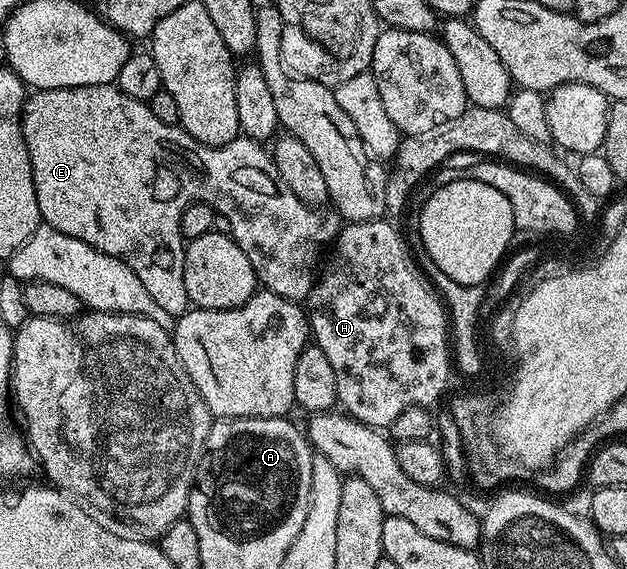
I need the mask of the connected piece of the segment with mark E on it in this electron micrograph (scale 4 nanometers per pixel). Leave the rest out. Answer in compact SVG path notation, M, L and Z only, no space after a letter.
M112 84L33 91L25 99L24 113L20 116L20 121L22 122L22 134L26 138L26 150L32 159L32 177L34 178L34 190L38 194L41 221L62 234L70 234L70 238L78 238L82 242L102 250L102 254L110 254L114 258L126 262L126 266L130 266L130 270L134 270L134 274L138 274L138 279L142 282L142 286L146 286L147 292L153 296L154 302L158 302L158 306L162 306L162 310L166 310L166 314L174 317L182 315L190 307L184 277L186 241L180 229L182 210L186 210L188 204L208 204L216 209L223 219L225 216L230 223L236 224L237 233L235 232L235 235L242 238L244 252L252 260L257 281L262 282L267 291L276 292L282 298L297 302L307 301L310 290L316 282L322 257L329 245L335 241L336 233L342 227L341 217L335 211L313 210L290 191L290 186L286 186L286 182L282 182L282 178L278 174L278 166L272 160L271 151L261 141L252 140L249 136L241 134L230 143L222 145L221 148L207 148L202 142L194 139L189 132L185 132L183 128L160 121L148 109L145 101L130 98L130 94L122 94L122 90Z

